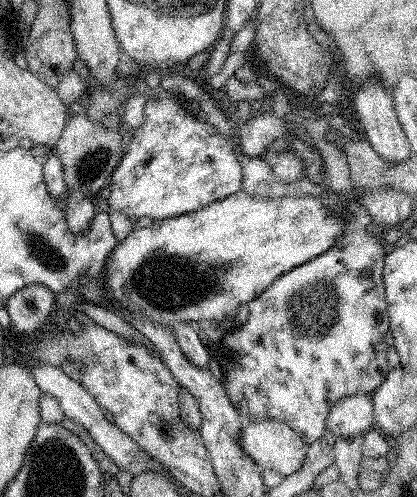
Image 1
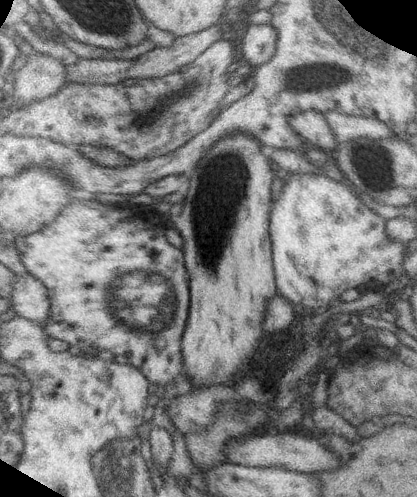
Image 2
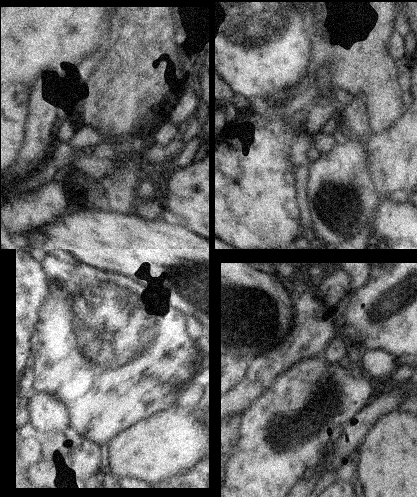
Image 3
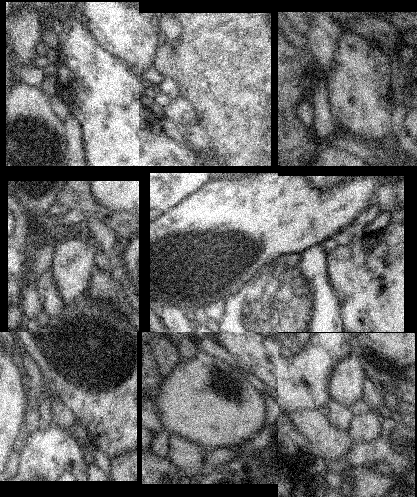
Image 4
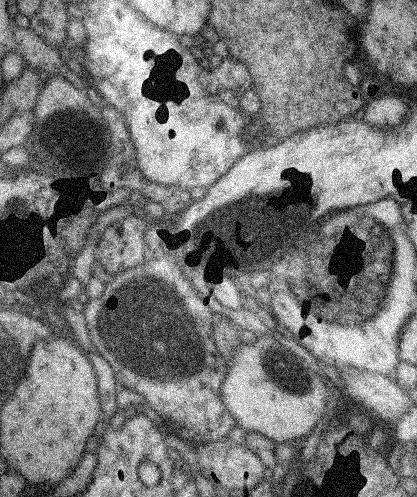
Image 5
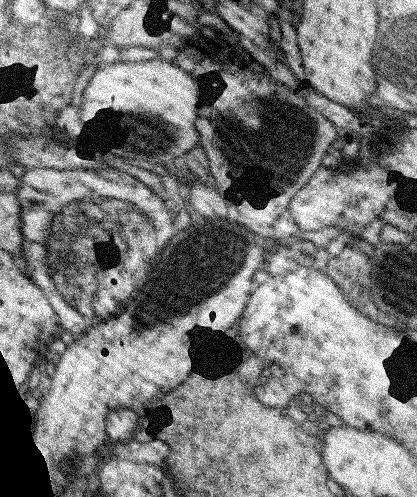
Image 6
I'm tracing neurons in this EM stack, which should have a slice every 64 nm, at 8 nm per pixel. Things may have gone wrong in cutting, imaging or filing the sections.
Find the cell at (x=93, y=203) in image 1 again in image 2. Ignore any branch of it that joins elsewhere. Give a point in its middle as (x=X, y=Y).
(x=309, y=128)

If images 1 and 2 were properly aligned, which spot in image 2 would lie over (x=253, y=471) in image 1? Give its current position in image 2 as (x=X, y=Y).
(x=6, y=177)

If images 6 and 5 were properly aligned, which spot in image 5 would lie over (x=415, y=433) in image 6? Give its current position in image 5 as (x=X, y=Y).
(x=119, y=5)

